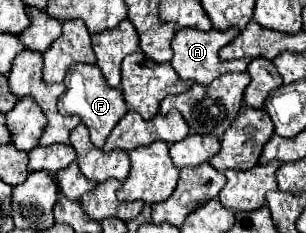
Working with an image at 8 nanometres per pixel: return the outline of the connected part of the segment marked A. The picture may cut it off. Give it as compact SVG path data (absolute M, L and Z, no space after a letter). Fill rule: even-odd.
M180 28L172 38L174 56L172 56L170 64L180 74L180 78L184 78L184 80L192 78L192 82L198 82L198 84L210 84L212 80L216 80L218 76L222 76L226 72L244 72L248 68L248 64L250 64L250 58L224 62L218 56L218 50L222 46L226 46L232 38L236 38L238 32L240 30L236 30L236 28L228 28L228 30L214 30L212 28L208 32L202 32L202 30L196 30L196 28Z

